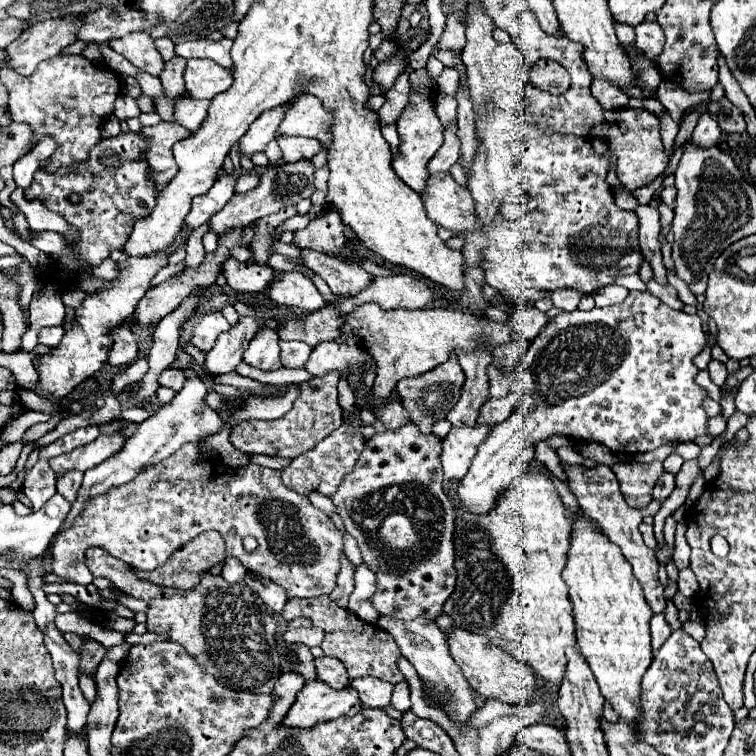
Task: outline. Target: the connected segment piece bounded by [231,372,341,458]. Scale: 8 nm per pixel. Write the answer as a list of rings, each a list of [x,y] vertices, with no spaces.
[[[327,372],[325,376],[313,378],[299,384],[299,396],[293,408],[277,420],[247,420],[231,428],[231,444],[247,454],[267,454],[279,458],[297,458],[299,454],[317,446],[333,430],[341,426],[341,406],[337,404],[337,382],[339,372]]]

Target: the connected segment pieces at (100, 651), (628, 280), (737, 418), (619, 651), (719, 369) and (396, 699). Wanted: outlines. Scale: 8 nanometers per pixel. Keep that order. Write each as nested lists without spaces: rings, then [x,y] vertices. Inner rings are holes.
[[[83,636],[83,646],[79,650],[79,656],[81,656],[79,676],[85,674],[85,676],[95,678],[97,664],[101,664],[101,660],[105,658],[105,652],[107,652],[107,648],[103,644],[99,644],[97,640],[93,640],[89,636]]]
[[[639,274],[633,276],[621,276],[615,280],[615,284],[627,288],[627,290],[637,290],[637,292],[645,292],[645,282],[639,278]]]
[[[733,412],[733,416],[727,420],[727,432],[725,432],[725,438],[723,438],[723,444],[727,444],[735,434],[737,430],[741,430],[743,426],[747,424],[747,416],[743,412]]]
[[[577,514],[569,518],[573,520],[573,532],[563,580],[569,586],[569,600],[573,604],[577,646],[597,678],[605,700],[611,702],[623,720],[637,722],[641,716],[641,678],[653,660],[649,634],[653,612],[645,604],[641,584],[633,576],[621,548],[601,532],[595,520]]]
[[[711,360],[711,362],[709,362],[709,376],[711,376],[711,380],[713,380],[717,386],[723,386],[723,384],[725,384],[725,378],[727,378],[725,364],[721,364],[719,360]]]
[[[399,682],[393,686],[393,696],[391,696],[391,706],[405,712],[411,708],[411,702],[409,702],[409,686],[407,682]]]

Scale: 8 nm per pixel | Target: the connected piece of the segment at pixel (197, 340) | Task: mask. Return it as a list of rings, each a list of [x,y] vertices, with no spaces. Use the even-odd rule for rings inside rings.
[[[209,312],[195,326],[191,344],[195,344],[195,348],[199,348],[203,354],[207,354],[213,348],[219,334],[227,332],[229,328],[231,328],[231,324],[225,320],[225,316],[221,312]]]

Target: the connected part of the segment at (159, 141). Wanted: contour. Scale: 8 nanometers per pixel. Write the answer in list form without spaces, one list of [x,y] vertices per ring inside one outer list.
[[[161,122],[157,126],[143,126],[141,136],[149,142],[145,148],[145,160],[149,164],[149,178],[161,186],[167,184],[177,174],[177,164],[171,152],[171,146],[185,136],[191,136],[189,130],[177,122]]]

